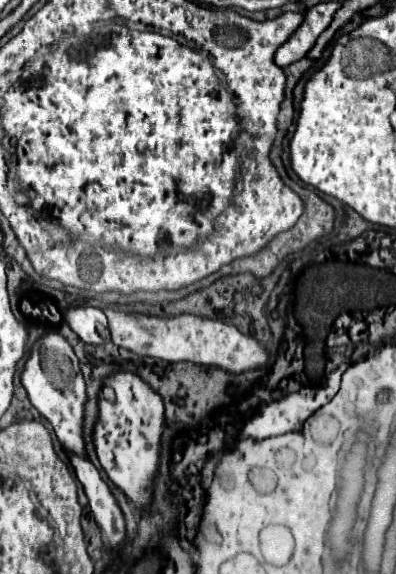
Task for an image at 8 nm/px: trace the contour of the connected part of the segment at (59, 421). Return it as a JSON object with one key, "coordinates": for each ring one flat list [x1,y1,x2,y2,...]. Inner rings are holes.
{"coordinates":[[46,333,42,339,38,339,32,345,32,355,26,361,26,367,22,373,22,385,28,391,30,403,54,427,56,437,62,443,64,451,82,455,84,459,88,459,86,443,84,443,84,411,88,401,86,383,78,365,78,357,74,355,74,349,62,335]]}

